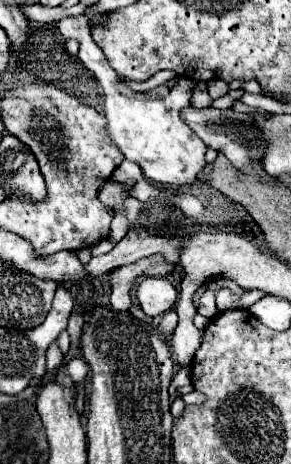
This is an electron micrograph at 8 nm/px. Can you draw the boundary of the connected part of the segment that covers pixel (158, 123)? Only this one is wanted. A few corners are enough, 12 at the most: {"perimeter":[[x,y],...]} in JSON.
{"perimeter":[[87,20],[55,24],[104,90],[107,136],[147,180],[193,184],[203,140],[181,118],[193,80],[125,96]]}

